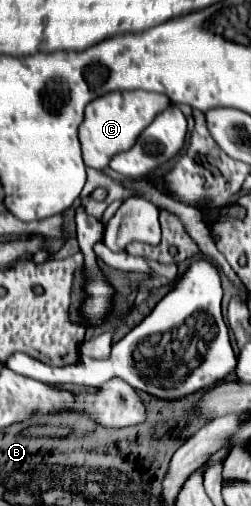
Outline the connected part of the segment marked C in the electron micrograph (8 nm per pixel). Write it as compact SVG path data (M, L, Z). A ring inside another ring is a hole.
M145 90L133 92L109 92L95 98L85 108L85 120L79 128L79 140L83 148L83 160L91 168L107 168L113 154L129 150L137 136L153 122L153 118L171 106L171 100L163 94L153 94Z

